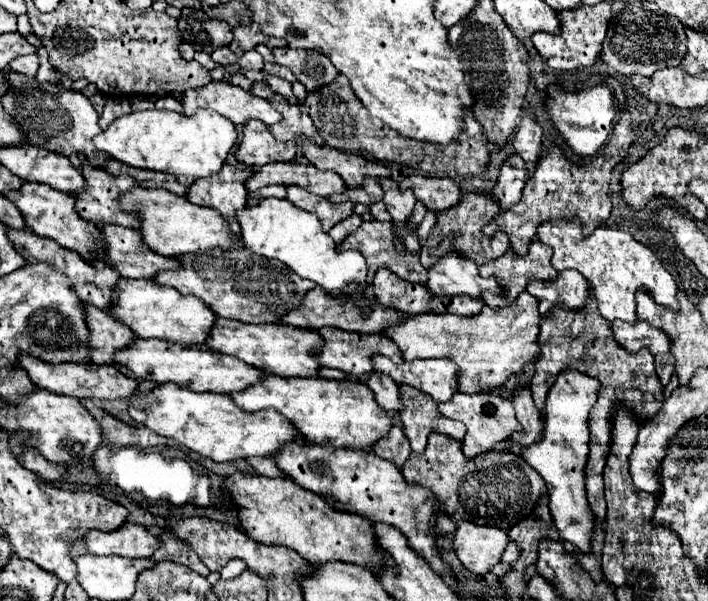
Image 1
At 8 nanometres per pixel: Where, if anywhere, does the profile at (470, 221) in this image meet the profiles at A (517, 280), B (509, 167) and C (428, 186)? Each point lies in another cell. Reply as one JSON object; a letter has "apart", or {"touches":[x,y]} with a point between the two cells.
{"A":{"touches":[494,258]},"B":{"touches":[496,200]},"C":{"touches":[452,205]}}

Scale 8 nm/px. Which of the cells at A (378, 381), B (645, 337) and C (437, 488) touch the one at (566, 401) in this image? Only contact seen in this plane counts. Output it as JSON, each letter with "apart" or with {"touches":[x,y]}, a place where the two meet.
{"A":"apart","B":"apart","C":{"touches":[537,473]}}

